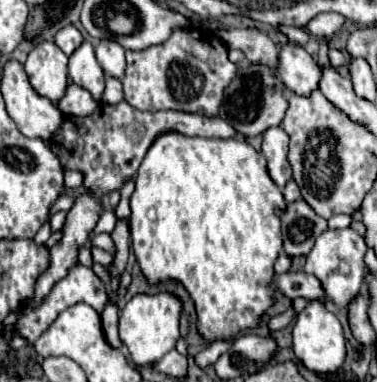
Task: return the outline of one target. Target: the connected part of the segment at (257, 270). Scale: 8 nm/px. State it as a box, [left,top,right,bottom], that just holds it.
[131,133,287,341]

